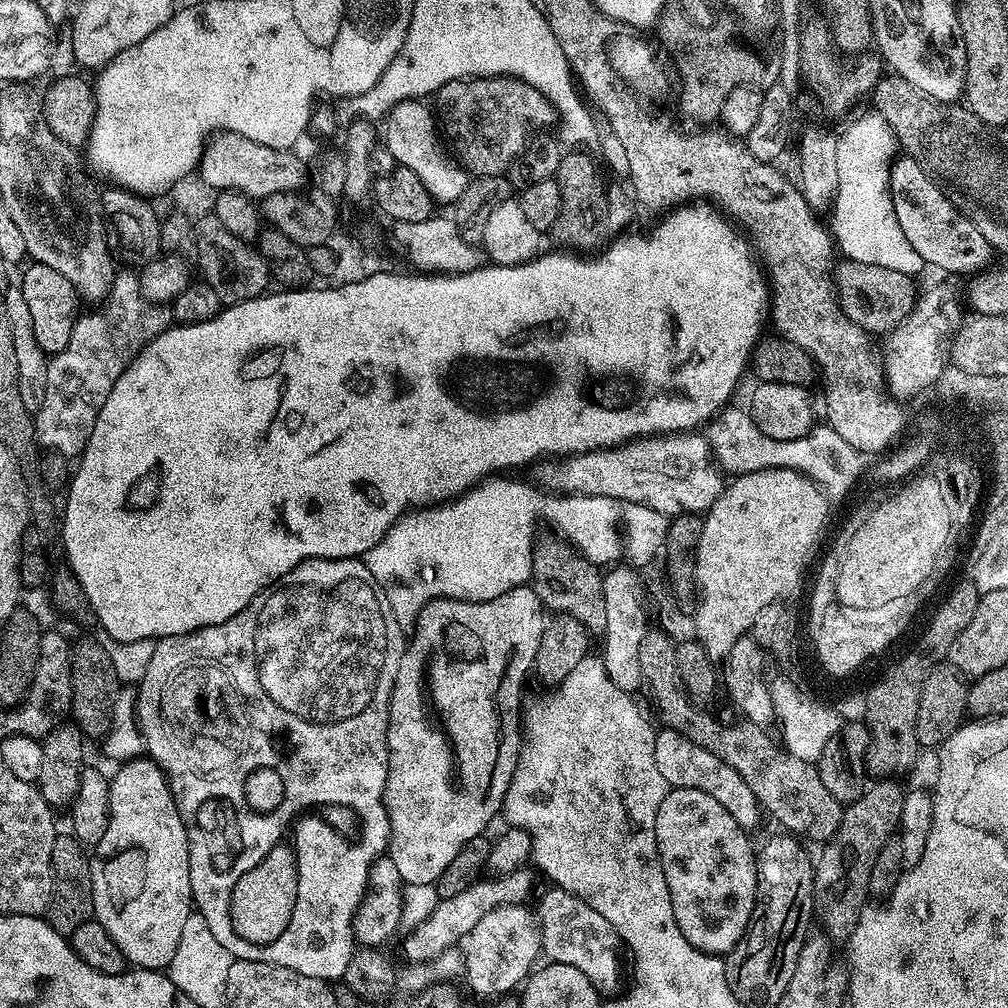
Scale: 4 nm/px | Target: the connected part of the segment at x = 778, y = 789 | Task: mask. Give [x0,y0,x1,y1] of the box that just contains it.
[674,716,842,842]

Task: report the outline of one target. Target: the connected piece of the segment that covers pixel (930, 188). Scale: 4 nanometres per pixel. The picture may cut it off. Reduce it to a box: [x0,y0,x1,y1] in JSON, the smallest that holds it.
[888,158,985,277]

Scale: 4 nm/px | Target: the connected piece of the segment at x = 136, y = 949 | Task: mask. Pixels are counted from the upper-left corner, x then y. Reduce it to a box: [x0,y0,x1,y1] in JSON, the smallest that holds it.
[91,758,194,970]

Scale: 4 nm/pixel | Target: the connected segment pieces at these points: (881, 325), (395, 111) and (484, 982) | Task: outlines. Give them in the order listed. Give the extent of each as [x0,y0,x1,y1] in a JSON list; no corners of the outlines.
[[834,262,918,333],[382,99,470,206],[462,904,542,998]]

